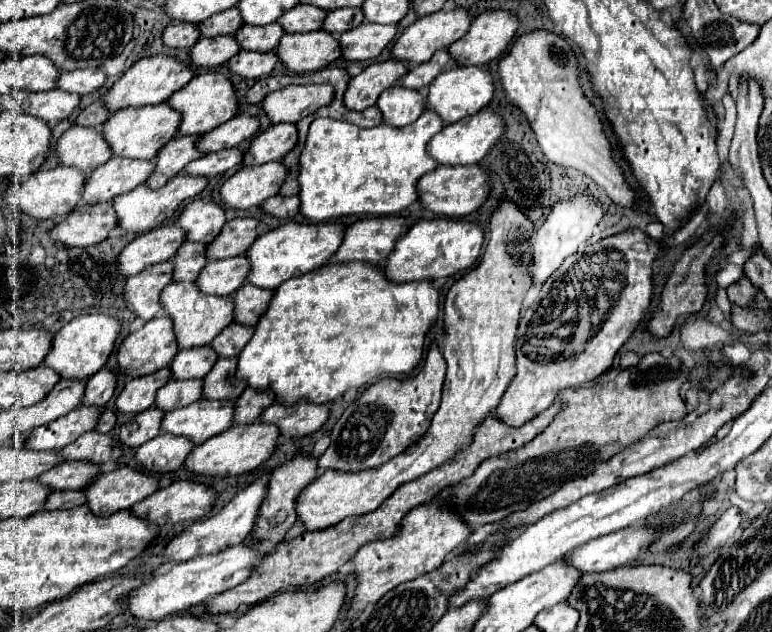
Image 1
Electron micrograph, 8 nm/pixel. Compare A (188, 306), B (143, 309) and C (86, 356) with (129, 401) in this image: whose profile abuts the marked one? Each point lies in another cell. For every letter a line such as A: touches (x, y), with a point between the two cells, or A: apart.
A: apart
B: apart
C: apart

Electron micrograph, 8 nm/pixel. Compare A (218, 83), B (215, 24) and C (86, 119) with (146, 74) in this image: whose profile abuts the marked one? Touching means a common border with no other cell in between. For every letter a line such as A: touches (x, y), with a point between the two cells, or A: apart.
A: touches (182, 87)
B: apart
C: touches (106, 105)

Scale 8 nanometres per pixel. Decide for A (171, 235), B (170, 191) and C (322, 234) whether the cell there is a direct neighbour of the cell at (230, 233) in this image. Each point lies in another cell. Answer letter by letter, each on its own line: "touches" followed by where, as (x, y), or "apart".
A: apart
B: apart
C: touches (251, 244)

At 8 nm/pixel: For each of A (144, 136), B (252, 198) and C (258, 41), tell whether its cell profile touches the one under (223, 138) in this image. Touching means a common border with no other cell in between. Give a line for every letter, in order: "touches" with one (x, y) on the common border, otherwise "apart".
A: apart
B: apart
C: apart

